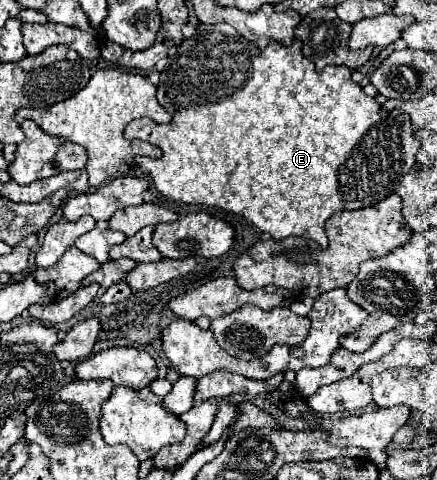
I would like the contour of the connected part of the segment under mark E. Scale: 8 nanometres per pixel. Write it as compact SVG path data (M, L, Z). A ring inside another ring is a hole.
M201 23L199 35L185 39L179 47L175 47L169 53L167 65L161 71L161 81L157 85L157 101L161 103L161 107L167 113L171 113L171 117L173 117L171 123L157 125L157 123L147 123L147 119L135 119L123 131L123 135L127 139L143 139L143 141L149 141L149 143L161 147L161 151L163 151L161 158L136 156L134 159L139 167L143 167L153 177L157 191L173 201L183 201L183 203L191 203L191 205L205 205L207 203L207 205L221 207L221 209L229 207L229 211L243 215L247 221L251 221L261 231L269 233L273 239L283 239L289 235L303 235L303 237L315 239L321 247L325 247L327 245L325 221L329 219L329 215L333 215L335 211L371 207L371 205L383 201L385 197L389 197L395 191L395 187L399 185L401 177L405 173L409 173L409 169L417 161L417 151L421 147L419 139L415 137L415 133L411 129L409 115L403 111L397 111L397 115L385 111L373 97L365 95L363 89L351 81L349 67L325 67L323 71L317 71L313 61L309 61L301 53L301 41L297 41L297 39L289 47L283 47L277 41L271 41L261 51L255 47L255 43L249 43L247 39L237 35L237 31L227 23L217 23L217 25L203 25Z

